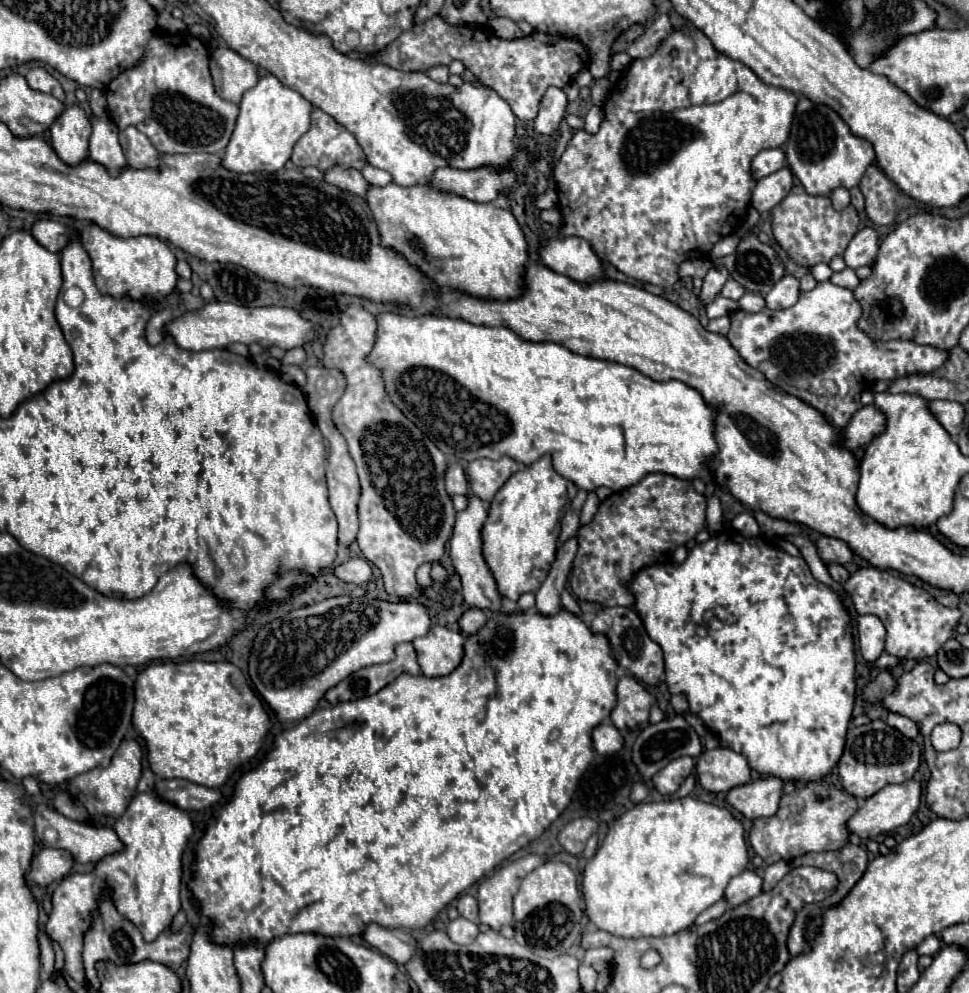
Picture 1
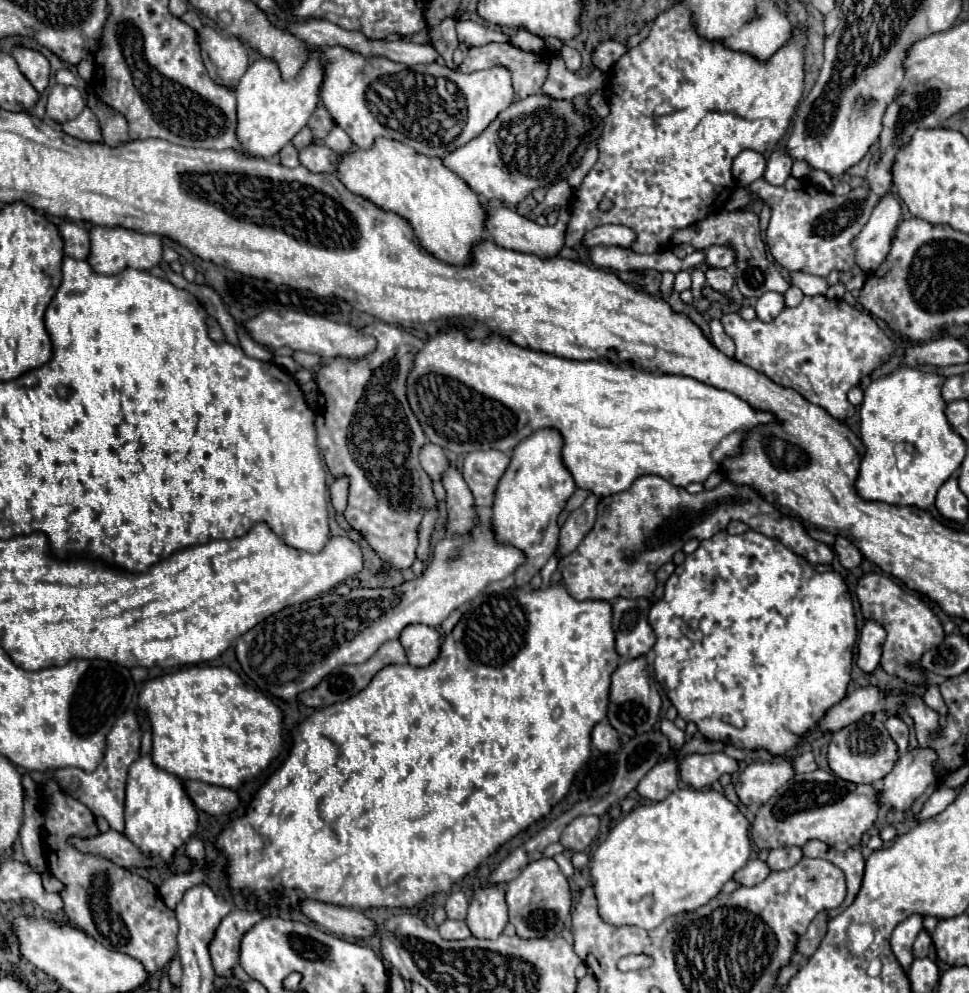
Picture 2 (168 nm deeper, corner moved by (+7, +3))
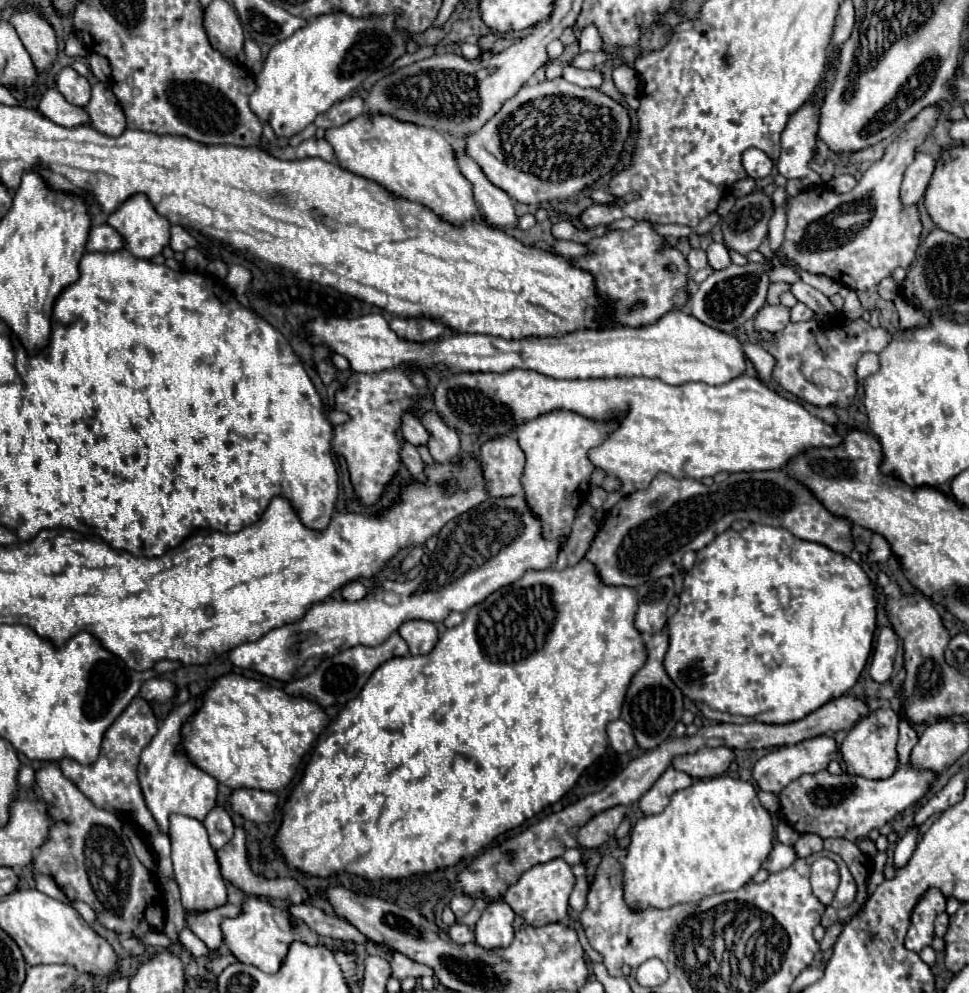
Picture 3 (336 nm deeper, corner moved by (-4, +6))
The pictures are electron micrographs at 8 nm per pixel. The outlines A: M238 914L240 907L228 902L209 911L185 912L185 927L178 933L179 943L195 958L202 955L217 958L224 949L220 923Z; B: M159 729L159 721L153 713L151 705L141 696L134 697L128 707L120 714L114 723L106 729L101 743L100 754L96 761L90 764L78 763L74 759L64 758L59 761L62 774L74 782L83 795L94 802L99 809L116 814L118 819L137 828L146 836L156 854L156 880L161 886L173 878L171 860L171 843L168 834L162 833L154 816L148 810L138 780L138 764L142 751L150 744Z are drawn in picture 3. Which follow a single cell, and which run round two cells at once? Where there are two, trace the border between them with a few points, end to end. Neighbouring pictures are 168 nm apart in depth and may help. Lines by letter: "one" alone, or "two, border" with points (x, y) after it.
A: two, border (185, 926), (210, 948), (220, 950)
B: one

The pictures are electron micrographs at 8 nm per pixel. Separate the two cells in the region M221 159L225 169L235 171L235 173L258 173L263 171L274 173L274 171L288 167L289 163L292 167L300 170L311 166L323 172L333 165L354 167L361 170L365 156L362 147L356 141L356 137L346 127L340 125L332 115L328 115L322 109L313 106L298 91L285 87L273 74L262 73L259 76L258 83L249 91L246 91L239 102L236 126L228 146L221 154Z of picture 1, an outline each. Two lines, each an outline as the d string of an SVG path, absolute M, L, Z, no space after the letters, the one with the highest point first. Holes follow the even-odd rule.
M260 74L258 83L239 102L235 129L221 154L225 169L235 173L274 173L288 167L295 143L310 129L312 112L312 103L301 93L285 87L273 74Z
M313 106L310 129L295 143L290 165L300 170L309 166L316 167L322 172L330 169L333 165L354 167L361 170L363 160L365 160L364 152L356 141L356 137L346 127L340 125L332 115L328 115L322 109Z

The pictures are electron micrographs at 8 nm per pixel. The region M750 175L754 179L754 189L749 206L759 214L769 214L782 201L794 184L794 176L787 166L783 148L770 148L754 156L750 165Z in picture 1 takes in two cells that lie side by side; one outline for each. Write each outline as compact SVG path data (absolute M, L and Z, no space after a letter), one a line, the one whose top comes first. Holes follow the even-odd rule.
M770 148L760 151L754 156L750 165L750 175L754 181L758 181L772 173L776 173L787 166L783 148Z
M789 166L782 167L776 173L768 175L758 181L755 181L752 195L750 195L749 206L754 207L759 214L769 214L782 201L790 188L794 184L794 176L789 169Z

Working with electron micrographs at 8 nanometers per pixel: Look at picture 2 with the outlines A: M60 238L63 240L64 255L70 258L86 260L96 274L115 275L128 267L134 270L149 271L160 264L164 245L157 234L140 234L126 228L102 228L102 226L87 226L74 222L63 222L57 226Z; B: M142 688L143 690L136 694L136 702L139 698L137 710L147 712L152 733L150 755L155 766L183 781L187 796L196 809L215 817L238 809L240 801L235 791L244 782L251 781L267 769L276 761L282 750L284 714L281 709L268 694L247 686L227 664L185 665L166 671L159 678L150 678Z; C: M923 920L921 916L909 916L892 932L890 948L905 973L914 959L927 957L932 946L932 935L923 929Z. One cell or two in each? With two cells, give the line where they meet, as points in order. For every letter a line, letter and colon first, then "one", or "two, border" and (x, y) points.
A: two, border (88, 228), (89, 250), (86, 259)
B: two, border (183, 781), (185, 779), (198, 779), (212, 785), (229, 787), (234, 791)
C: two, border (922, 928), (912, 944), (911, 953), (914, 958)

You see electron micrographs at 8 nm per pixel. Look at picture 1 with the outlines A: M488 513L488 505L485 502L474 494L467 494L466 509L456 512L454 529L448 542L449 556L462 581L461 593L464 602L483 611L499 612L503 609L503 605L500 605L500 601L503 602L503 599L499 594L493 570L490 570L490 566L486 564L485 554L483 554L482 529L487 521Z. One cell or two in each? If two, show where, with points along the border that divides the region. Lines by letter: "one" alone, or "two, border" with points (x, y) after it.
A: one

